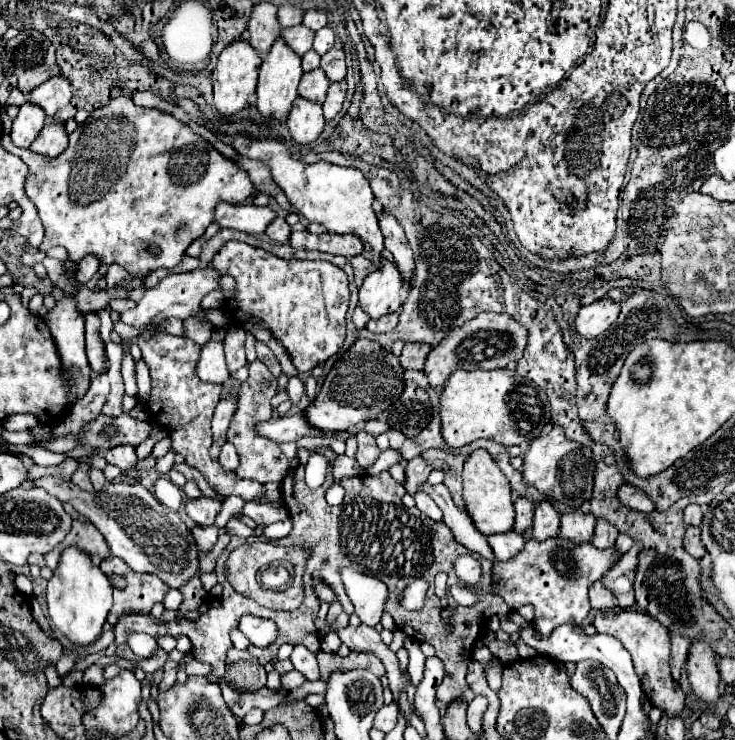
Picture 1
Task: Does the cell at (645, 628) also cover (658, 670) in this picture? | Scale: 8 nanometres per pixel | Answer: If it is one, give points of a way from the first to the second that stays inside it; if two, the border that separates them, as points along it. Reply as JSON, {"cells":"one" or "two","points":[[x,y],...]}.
{"cells":"one","points":[[650,648]]}

